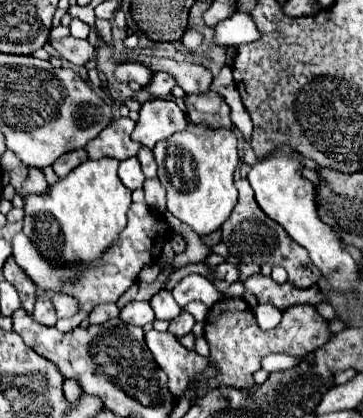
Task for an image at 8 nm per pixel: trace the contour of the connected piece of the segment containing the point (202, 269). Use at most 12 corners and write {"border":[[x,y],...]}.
{"border":[[204,262],[185,265],[169,277],[163,289],[171,291],[175,283],[193,273],[209,278],[212,268]]}

